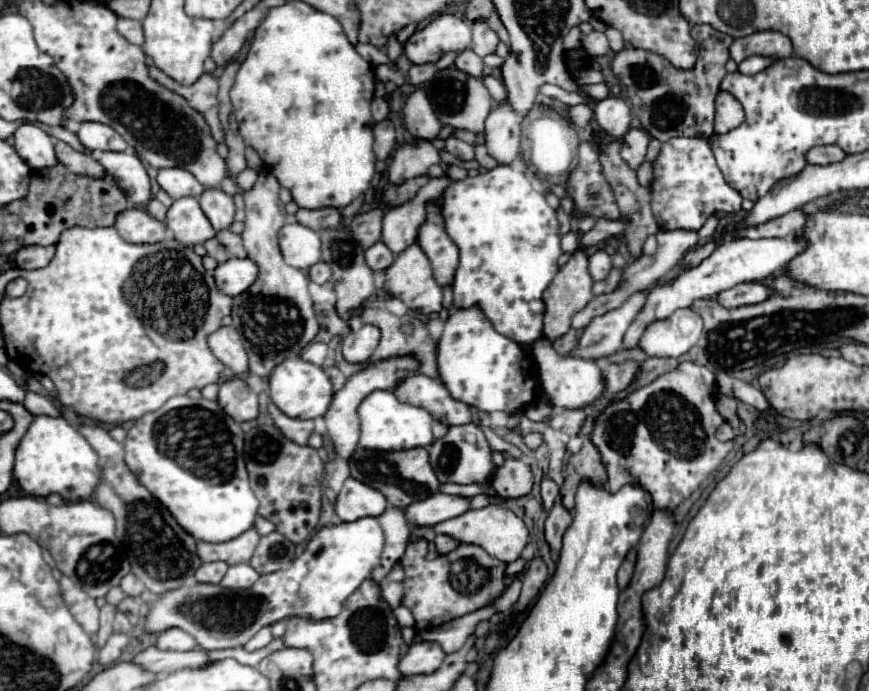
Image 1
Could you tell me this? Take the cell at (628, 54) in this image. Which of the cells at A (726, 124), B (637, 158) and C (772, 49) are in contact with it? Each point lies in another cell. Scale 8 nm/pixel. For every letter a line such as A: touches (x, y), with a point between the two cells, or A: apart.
A: touches (714, 112)
B: touches (644, 130)
C: touches (728, 48)

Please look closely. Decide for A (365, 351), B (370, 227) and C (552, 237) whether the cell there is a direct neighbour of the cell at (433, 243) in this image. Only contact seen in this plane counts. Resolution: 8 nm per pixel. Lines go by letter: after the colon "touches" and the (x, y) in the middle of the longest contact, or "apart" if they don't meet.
A: apart
B: apart
C: touches (452, 241)

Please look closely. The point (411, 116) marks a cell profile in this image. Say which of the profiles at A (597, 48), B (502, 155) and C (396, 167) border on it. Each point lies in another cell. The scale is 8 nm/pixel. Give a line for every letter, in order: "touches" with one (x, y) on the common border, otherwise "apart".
A: apart
B: apart
C: touches (424, 138)

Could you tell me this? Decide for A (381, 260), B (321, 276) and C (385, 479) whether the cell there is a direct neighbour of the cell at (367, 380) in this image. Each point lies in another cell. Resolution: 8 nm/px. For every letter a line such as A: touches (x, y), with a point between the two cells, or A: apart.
A: apart
B: apart
C: touches (352, 453)

